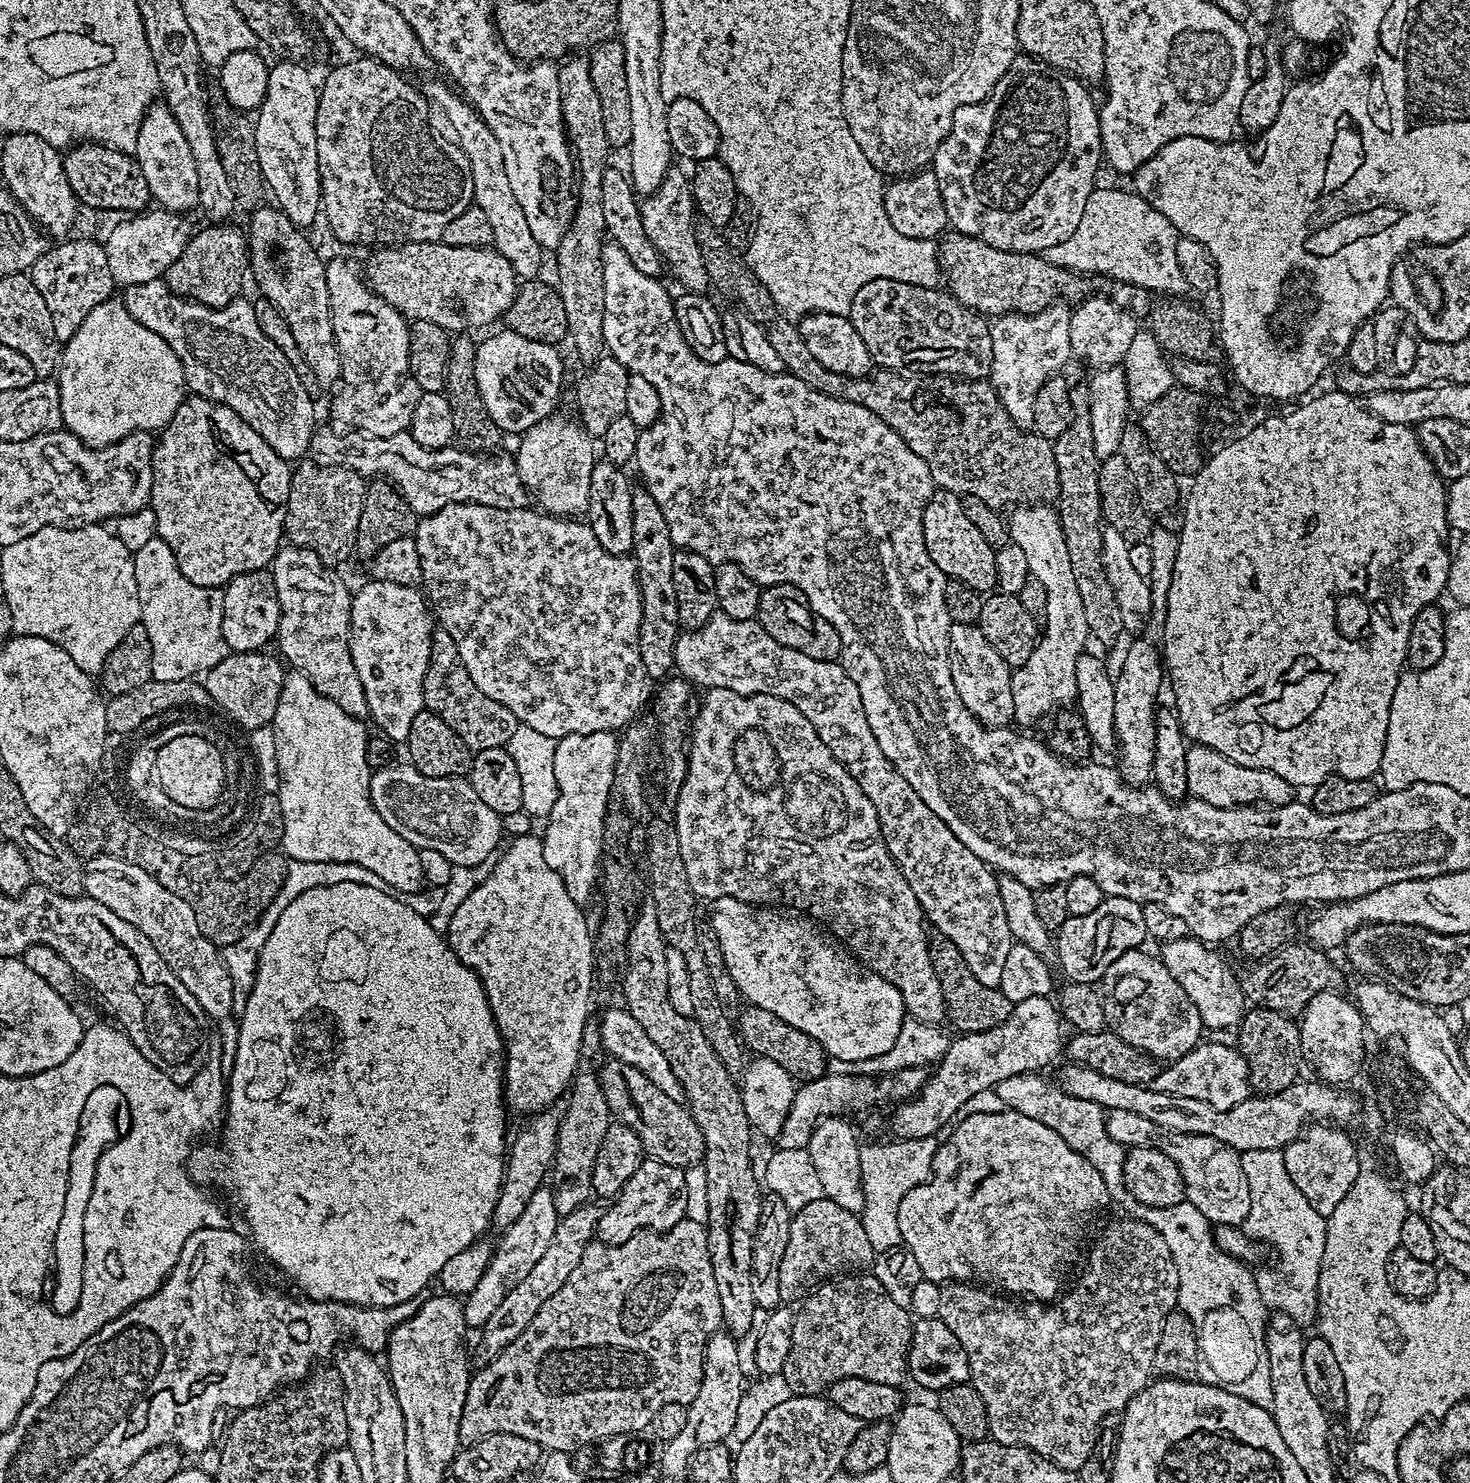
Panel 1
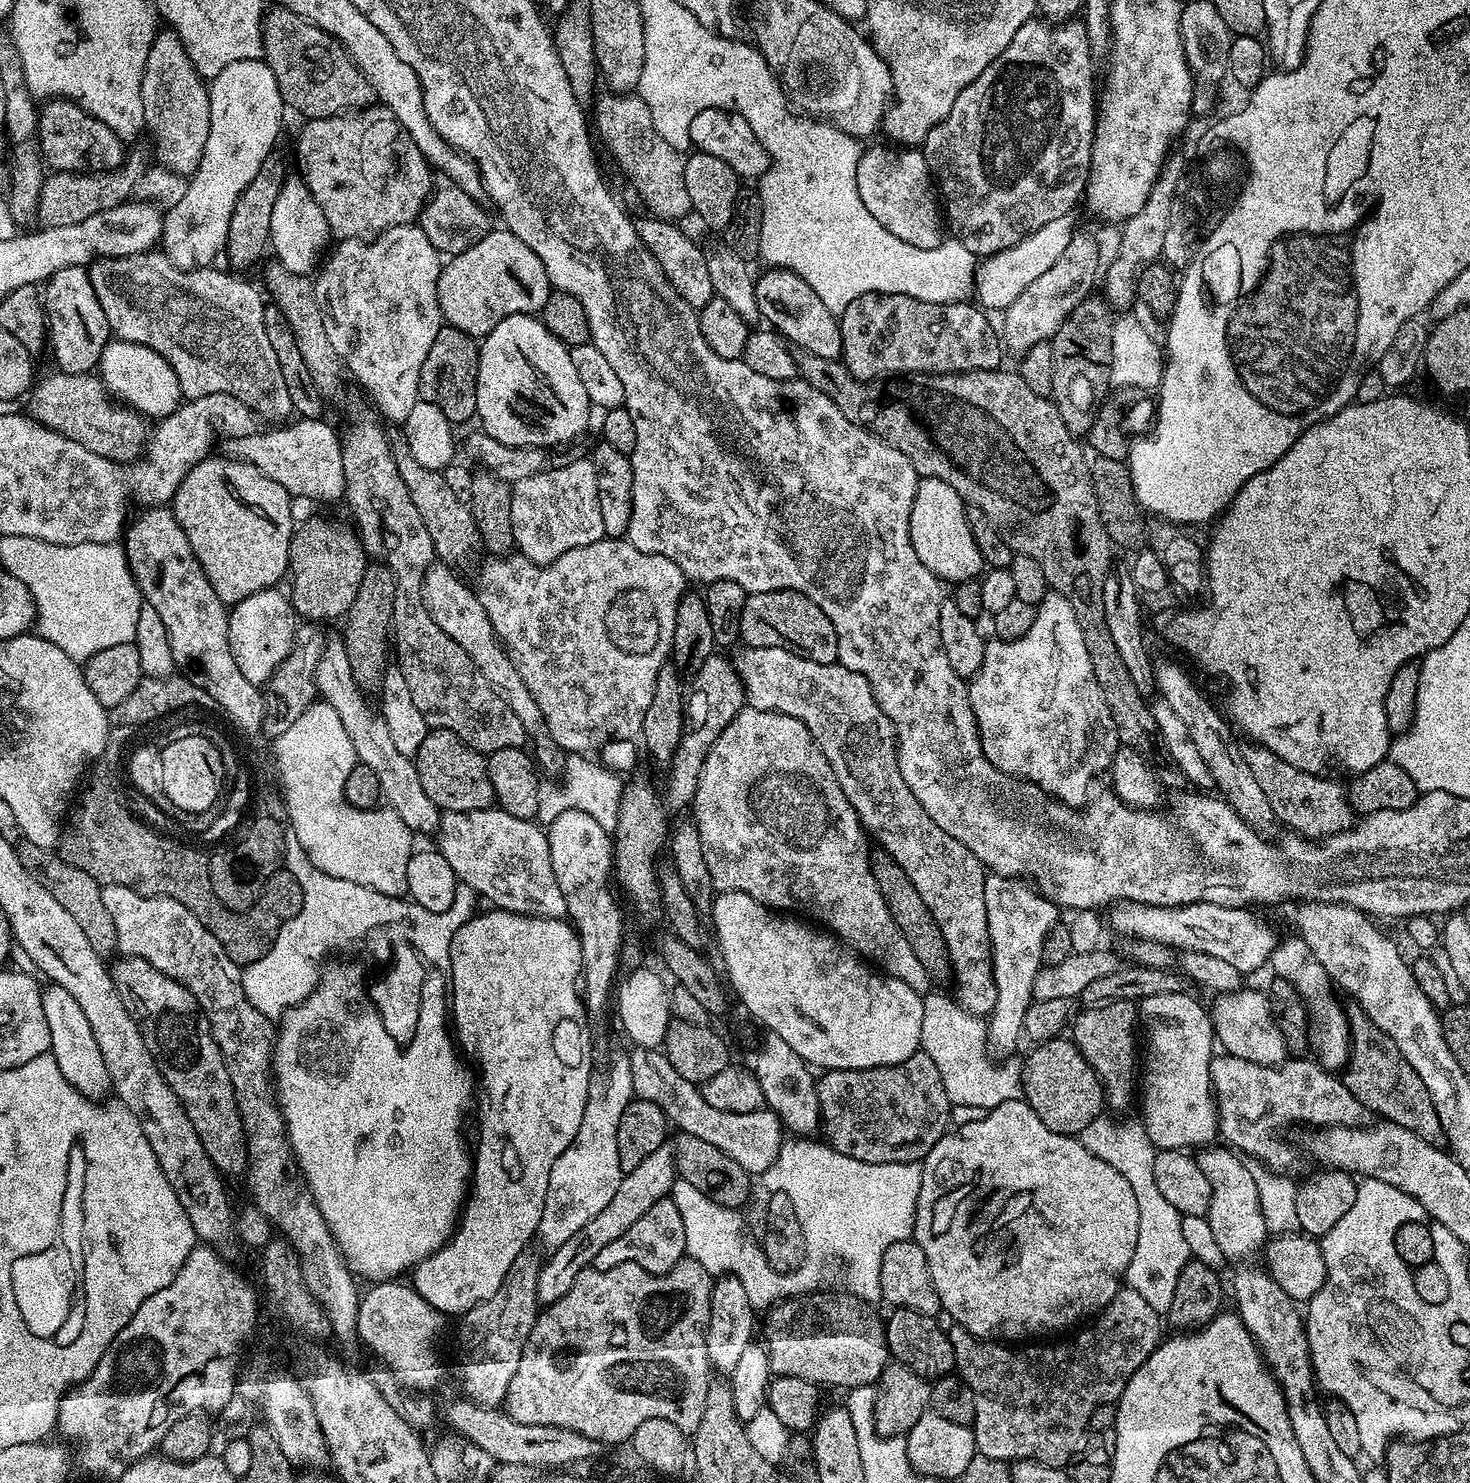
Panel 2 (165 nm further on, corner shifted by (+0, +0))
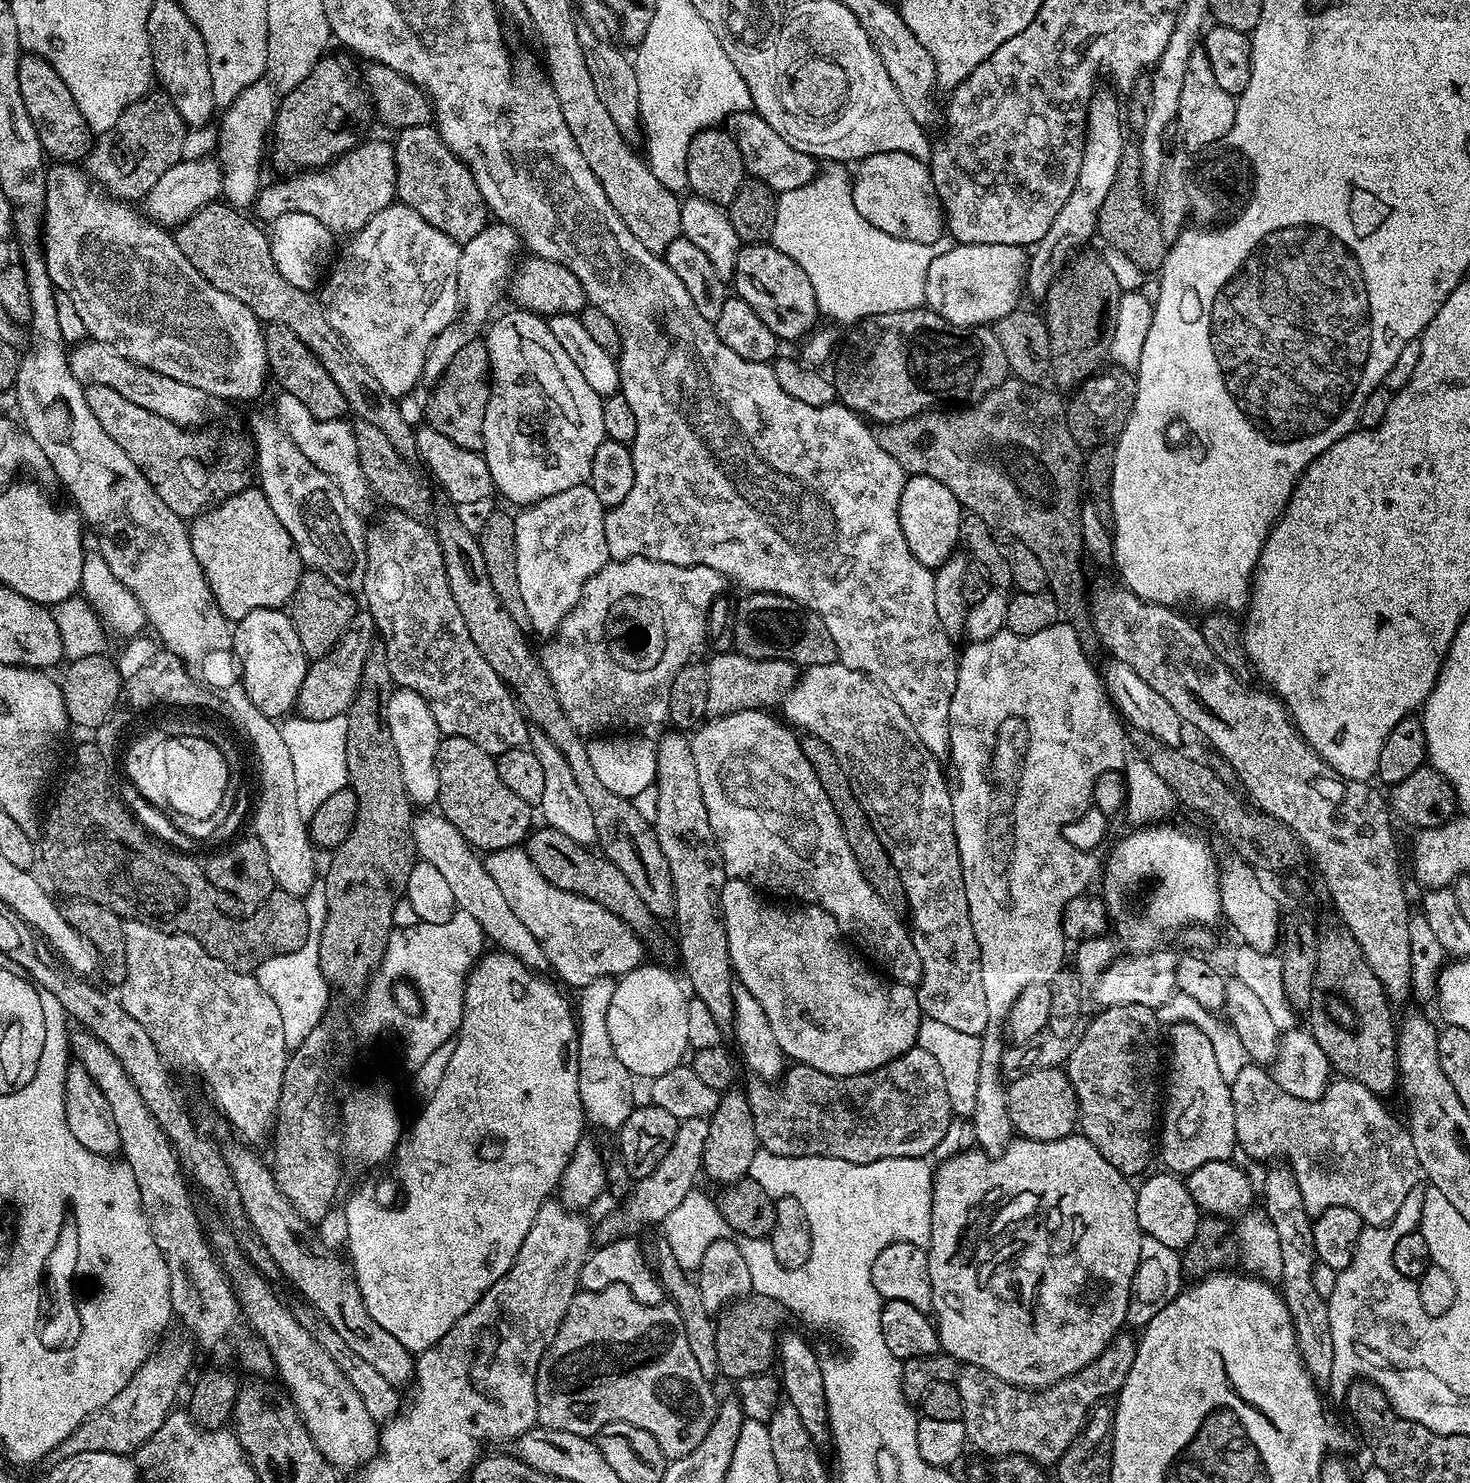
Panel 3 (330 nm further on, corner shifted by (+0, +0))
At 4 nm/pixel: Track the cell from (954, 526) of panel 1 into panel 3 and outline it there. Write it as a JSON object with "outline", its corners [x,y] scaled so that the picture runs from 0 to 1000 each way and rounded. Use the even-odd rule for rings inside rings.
{"outline":[[[618,320],[615,324],[614,336],[611,341],[611,352],[616,363],[616,368],[627,379],[635,384],[640,383],[651,372],[654,366],[653,349],[654,343],[649,333],[638,322]],[[651,367],[651,370],[650,370]]]}

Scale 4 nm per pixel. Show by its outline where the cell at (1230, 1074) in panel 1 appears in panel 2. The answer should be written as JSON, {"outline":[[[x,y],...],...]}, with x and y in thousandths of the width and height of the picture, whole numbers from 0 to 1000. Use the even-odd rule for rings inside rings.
{"outline":[[[835,711],[825,711],[823,719],[824,736],[827,738],[827,748],[830,751],[831,767],[833,766],[835,771],[841,777],[854,781],[867,790],[873,792],[876,787],[881,784],[882,780],[879,774],[873,771],[873,769],[868,763],[876,758],[897,758],[894,759],[922,759],[926,757],[927,748],[925,744],[918,738],[911,725],[907,724],[893,713],[879,713],[873,719],[865,720],[856,716],[848,716],[848,713],[836,712]]]}

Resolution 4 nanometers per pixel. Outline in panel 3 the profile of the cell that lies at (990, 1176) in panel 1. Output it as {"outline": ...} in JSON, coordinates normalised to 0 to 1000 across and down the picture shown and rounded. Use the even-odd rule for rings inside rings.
{"outline":[[[730,765],[722,767],[722,769],[697,769],[691,767],[686,771],[686,773],[680,777],[680,780],[674,780],[669,775],[663,775],[664,777],[659,777],[654,775],[650,780],[645,782],[640,782],[638,787],[636,788],[634,794],[634,834],[630,841],[631,845],[631,853],[633,854],[633,867],[634,868],[634,885],[635,885],[635,892],[637,898],[639,899],[639,908],[644,914],[648,914],[654,920],[662,920],[668,924],[671,924],[673,927],[676,927],[679,929],[682,929],[684,933],[689,933],[691,936],[697,937],[710,937],[715,936],[719,933],[720,931],[725,930],[726,928],[730,928],[733,924],[736,924],[739,920],[744,918],[750,913],[750,910],[752,910],[752,908],[759,902],[763,900],[765,889],[769,887],[769,880],[770,875],[770,862],[774,856],[774,851],[776,850],[776,837],[777,835],[777,830],[774,824],[774,819],[773,818],[773,804],[771,796],[768,794],[764,793],[763,791],[758,786],[755,786],[755,784],[752,784],[752,781],[750,781],[750,778],[747,778],[747,775],[743,772],[737,765]]]}

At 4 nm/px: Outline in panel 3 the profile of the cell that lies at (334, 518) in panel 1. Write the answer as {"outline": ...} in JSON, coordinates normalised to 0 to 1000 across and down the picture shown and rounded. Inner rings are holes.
{"outline":[[[210,384],[205,388],[201,400],[197,405],[197,415],[200,425],[203,428],[203,433],[210,446],[222,441],[229,436],[231,428],[237,425],[244,412],[244,408],[239,405],[241,405],[240,400],[234,399],[227,395],[227,392],[224,392],[224,390],[222,390],[218,386]]]}

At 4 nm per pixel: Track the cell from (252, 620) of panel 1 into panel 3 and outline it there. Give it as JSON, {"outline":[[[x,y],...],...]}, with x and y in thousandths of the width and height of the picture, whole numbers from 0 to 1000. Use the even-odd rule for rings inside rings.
{"outline":[[[179,410],[167,414],[167,417],[160,419],[159,422],[165,422],[165,444],[163,445],[165,456],[174,456],[173,476],[182,483],[195,483],[197,480],[196,459],[203,460],[208,457],[211,447],[203,433],[198,415],[190,410]]]}

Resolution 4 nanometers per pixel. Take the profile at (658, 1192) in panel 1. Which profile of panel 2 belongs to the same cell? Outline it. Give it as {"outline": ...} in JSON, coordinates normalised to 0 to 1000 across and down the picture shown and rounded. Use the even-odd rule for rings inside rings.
{"outline":[[[452,808],[445,811],[423,835],[418,835],[415,840],[411,841],[404,848],[403,854],[407,856],[415,856],[418,854],[423,854],[423,851],[431,851],[437,854],[437,856],[444,858],[448,860],[454,858],[461,850],[467,847],[467,829],[464,827],[464,819],[461,819],[461,813],[459,813],[456,808]]]}

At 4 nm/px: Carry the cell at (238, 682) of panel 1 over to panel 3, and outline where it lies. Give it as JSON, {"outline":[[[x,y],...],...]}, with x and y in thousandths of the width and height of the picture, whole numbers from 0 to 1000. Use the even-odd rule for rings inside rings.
{"outline":[[[249,411],[243,412],[242,416],[239,417],[239,423],[236,426],[231,428],[231,432],[229,436],[224,438],[220,442],[217,442],[216,445],[212,446],[210,448],[208,457],[203,459],[204,467],[201,467],[200,477],[205,483],[208,486],[221,486],[236,481],[239,471],[242,469],[242,466],[246,457],[246,452],[249,449],[249,444],[252,441],[254,430],[256,428],[257,421]]]}

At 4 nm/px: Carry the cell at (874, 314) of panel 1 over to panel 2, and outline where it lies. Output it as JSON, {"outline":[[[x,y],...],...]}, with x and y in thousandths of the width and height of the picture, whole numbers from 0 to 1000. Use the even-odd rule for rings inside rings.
{"outline":[[[593,197],[586,198],[576,206],[574,210],[571,211],[571,225],[573,225],[573,236],[571,237],[573,245],[578,249],[578,252],[584,256],[591,258],[599,258],[602,255],[610,255],[613,252],[620,252],[622,251],[673,251],[681,247],[680,237],[682,238],[682,227],[676,219],[672,216],[673,211],[663,204],[648,204],[647,205],[639,205],[638,204],[627,204],[624,201],[619,201],[616,198],[605,198],[605,197]]]}

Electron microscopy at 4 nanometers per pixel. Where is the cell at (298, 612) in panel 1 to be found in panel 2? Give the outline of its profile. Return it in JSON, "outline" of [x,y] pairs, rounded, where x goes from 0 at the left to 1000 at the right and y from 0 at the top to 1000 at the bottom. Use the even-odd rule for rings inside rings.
{"outline":[[[229,430],[220,435],[215,452],[215,466],[217,471],[224,475],[230,481],[230,484],[233,484],[233,490],[235,490],[235,495],[238,495],[238,500],[241,500],[243,513],[252,517],[257,523],[263,544],[268,546],[271,552],[273,552],[273,554],[276,554],[276,557],[280,558],[281,562],[296,562],[301,548],[295,541],[293,541],[293,538],[290,538],[290,533],[287,533],[287,527],[284,527],[284,519],[281,510],[273,508],[268,504],[261,483],[257,481],[254,475],[253,477],[250,475],[251,470],[248,465],[243,464],[241,454],[238,454],[238,444],[235,444],[233,431]]]}

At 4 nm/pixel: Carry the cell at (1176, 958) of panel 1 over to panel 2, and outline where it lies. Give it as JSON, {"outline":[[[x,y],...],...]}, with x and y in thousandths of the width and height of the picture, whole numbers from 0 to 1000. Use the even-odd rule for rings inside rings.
{"outline":[[[833,669],[828,671],[825,677],[823,677],[824,686],[824,695],[833,710],[836,712],[848,713],[848,716],[856,716],[865,720],[873,718],[877,714],[878,710],[872,695],[865,686],[864,676],[862,671],[857,669]]]}

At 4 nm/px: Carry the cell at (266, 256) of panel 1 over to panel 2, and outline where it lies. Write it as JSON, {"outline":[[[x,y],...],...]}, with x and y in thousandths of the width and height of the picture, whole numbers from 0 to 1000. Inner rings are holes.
{"outline":[[[247,266],[245,267],[241,268],[234,275],[237,282],[237,292],[233,292],[231,296],[234,334],[242,350],[241,358],[245,363],[246,370],[254,378],[265,383],[269,390],[265,426],[268,430],[268,445],[273,457],[276,457],[279,471],[282,471],[282,476],[287,479],[287,484],[290,484],[292,492],[300,491],[312,495],[312,498],[323,507],[331,508],[345,504],[356,504],[361,498],[355,487],[352,487],[352,481],[350,481],[350,479],[341,473],[336,463],[328,457],[325,449],[320,446],[320,441],[293,417],[293,411],[290,411],[287,406],[286,396],[288,388],[297,377],[295,365],[267,310],[265,294],[261,292],[259,278]]]}

